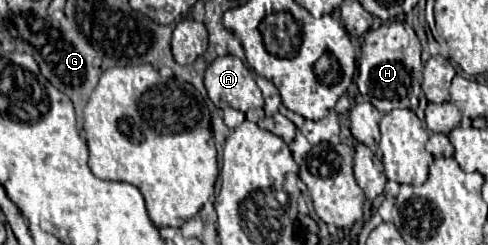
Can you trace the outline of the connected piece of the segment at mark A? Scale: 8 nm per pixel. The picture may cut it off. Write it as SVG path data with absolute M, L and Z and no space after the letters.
M237 56L215 58L205 70L205 88L217 108L235 108L241 112L263 108L263 96L253 74Z

